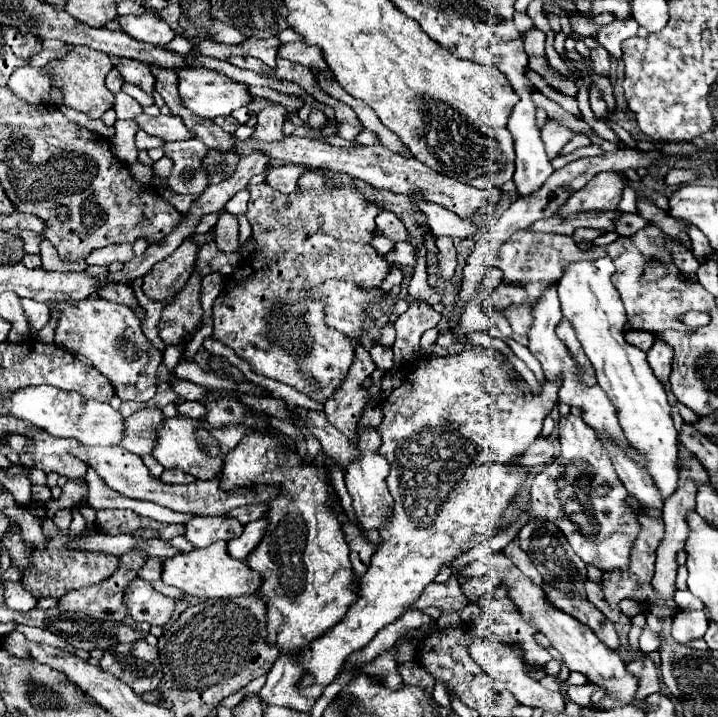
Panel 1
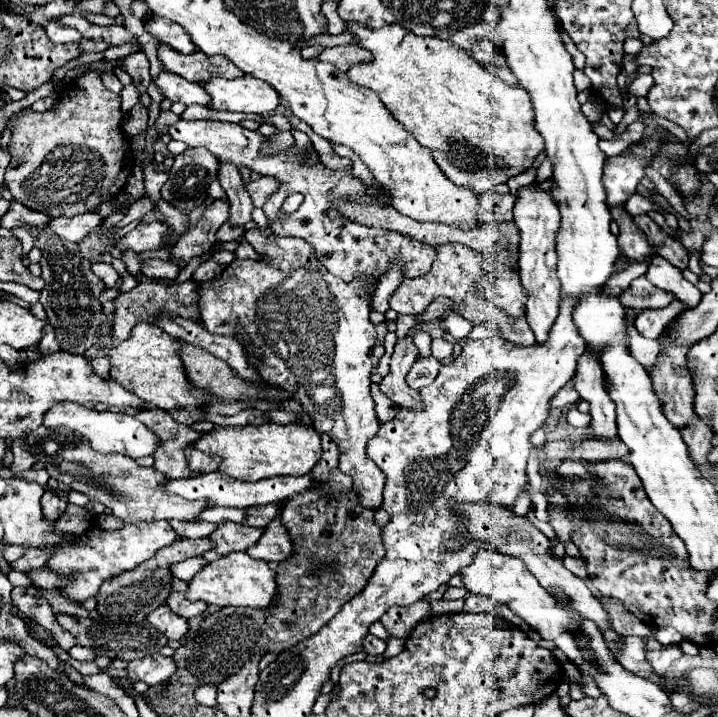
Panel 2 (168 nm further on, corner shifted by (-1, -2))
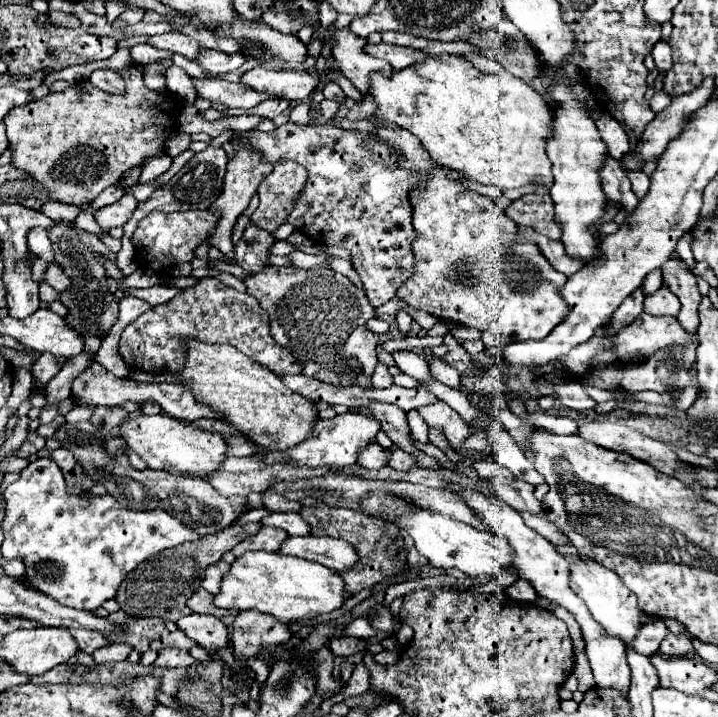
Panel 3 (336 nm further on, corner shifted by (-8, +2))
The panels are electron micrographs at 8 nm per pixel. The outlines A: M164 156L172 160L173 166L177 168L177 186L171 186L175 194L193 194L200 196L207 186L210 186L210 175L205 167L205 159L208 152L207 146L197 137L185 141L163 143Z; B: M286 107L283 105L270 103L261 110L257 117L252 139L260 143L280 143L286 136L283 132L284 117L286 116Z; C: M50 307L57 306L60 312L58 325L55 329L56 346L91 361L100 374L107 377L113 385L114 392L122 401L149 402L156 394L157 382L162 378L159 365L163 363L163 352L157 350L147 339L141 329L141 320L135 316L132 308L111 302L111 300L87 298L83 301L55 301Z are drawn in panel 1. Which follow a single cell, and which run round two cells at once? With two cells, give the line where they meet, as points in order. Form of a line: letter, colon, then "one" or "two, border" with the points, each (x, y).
A: one
B: one
C: one

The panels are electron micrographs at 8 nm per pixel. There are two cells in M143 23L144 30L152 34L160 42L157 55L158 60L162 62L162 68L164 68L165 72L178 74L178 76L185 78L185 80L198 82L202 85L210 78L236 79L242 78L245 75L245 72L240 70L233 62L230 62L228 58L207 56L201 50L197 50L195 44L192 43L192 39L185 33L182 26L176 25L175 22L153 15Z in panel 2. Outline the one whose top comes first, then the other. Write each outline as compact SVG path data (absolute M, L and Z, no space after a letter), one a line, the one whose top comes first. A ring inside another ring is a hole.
M153 15L143 23L144 30L152 34L160 44L165 44L165 46L172 47L172 50L184 54L197 51L189 35L185 33L182 26L176 25L175 22Z
M160 44L157 50L158 60L162 62L165 72L178 74L190 82L203 85L210 78L236 79L245 75L245 72L230 62L228 58L207 56L201 50L184 54L172 50L172 47L165 46L165 44Z

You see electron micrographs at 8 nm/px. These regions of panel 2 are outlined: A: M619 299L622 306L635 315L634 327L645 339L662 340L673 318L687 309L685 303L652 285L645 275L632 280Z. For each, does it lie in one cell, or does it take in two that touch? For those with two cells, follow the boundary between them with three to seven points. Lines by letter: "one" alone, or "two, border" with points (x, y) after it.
A: two, border (675, 299), (664, 307), (646, 309), (635, 315)

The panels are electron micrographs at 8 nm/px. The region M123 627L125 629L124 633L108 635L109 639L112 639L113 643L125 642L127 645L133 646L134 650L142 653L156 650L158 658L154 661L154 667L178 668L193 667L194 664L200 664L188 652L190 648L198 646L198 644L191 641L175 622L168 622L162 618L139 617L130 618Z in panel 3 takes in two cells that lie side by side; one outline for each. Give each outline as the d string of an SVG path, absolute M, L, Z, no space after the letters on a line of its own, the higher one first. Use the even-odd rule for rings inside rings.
M130 618L123 627L124 633L108 635L109 639L112 639L113 643L125 642L142 653L149 650L156 650L158 653L168 647L188 651L193 646L198 646L183 633L177 623L168 622L162 618Z
M168 647L158 652L158 658L154 661L154 667L160 668L178 668L193 667L197 662L191 654L184 649Z

